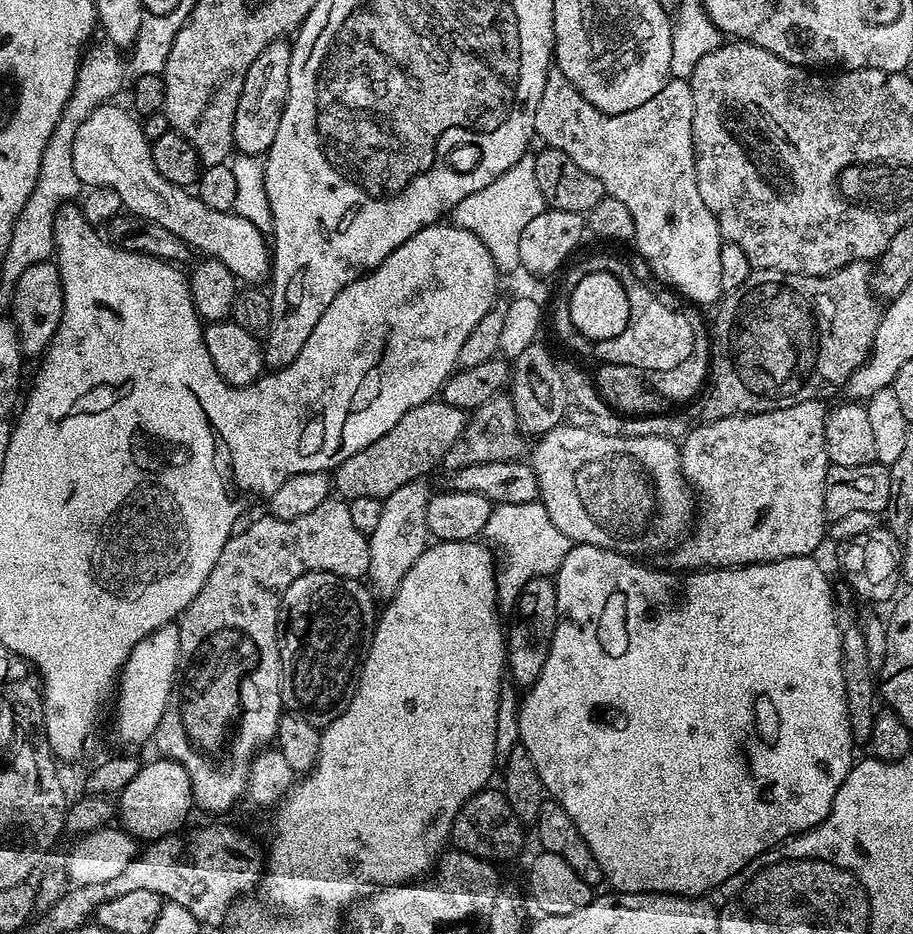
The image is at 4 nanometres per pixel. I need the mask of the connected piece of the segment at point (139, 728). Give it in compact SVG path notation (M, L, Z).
M175 623L151 632L134 646L126 658L114 689L116 700L116 736L124 744L144 744L156 735L158 722L166 714L168 700L180 666L180 630Z

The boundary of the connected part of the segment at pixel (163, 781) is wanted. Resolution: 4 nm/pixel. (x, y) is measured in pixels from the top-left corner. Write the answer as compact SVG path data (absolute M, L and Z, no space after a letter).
M156 758L145 763L118 793L118 820L129 836L140 842L155 842L181 831L188 820L188 811L193 811L190 799L192 779L178 760Z

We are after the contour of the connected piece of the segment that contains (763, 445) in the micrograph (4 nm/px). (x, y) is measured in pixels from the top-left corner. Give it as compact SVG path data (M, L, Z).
M811 400L769 412L708 420L684 444L682 440L684 479L708 499L708 505L691 531L667 553L667 567L686 573L812 556L824 536L826 540L824 491L830 465L824 430L828 414L825 401Z

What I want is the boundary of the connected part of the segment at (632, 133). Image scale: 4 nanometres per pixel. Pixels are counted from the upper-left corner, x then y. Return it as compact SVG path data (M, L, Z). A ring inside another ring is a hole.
M552 70L549 71L548 81L542 90L542 98L538 98L538 106L534 110L535 135L539 139L541 136L544 139L543 143L547 147L554 150L562 150L562 154L569 156L573 162L578 162L578 166L582 166L582 170L586 170L586 174L594 174L594 178L598 178L598 182L602 182L605 193L618 198L618 202L624 203L626 210L630 210L630 218L634 218L635 251L640 253L642 258L649 264L650 270L653 271L657 279L663 281L664 284L675 290L684 300L691 302L693 305L712 304L712 306L716 306L719 305L726 292L726 289L722 286L722 254L720 253L722 237L714 214L710 214L710 210L702 202L702 194L698 194L696 151L692 145L693 122L694 94L692 93L692 85L688 80L669 79L668 84L662 86L662 90L658 90L658 94L654 94L654 98L650 98L650 102L642 102L642 106L638 106L635 110L626 110L622 114L606 114L602 110L590 106L590 102L586 102L586 98L582 98L582 94L578 94L578 90L562 73Z

